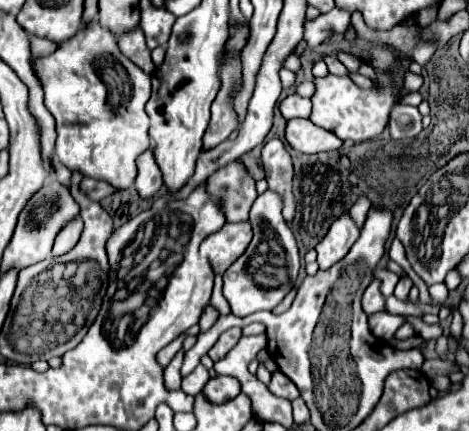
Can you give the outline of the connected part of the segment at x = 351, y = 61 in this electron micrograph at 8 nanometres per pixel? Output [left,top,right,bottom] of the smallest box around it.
[339,53,365,73]

